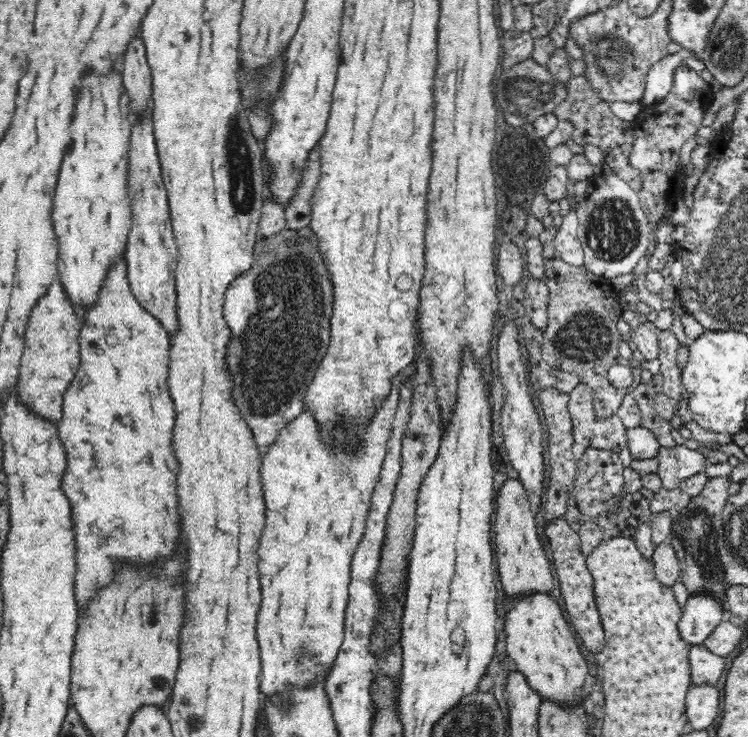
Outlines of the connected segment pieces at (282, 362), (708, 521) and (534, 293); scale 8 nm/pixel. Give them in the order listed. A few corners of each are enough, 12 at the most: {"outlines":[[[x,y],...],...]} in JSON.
{"outlines":[[[309,226],[224,294],[230,396],[262,450],[304,411],[333,286]],[[712,477],[675,516],[670,544],[690,597],[725,606],[717,552],[730,477]],[[543,279],[526,284],[526,318],[546,331],[550,291]]]}

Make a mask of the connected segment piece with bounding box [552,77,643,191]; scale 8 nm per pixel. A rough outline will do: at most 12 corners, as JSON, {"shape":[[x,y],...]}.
{"shape":[[583,77],[566,83],[552,114],[570,142],[597,146],[632,189],[633,123],[619,120]]}

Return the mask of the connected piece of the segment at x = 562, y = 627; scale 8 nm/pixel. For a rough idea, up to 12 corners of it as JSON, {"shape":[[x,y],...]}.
{"shape":[[548,593],[507,598],[506,652],[560,706],[588,666]]}

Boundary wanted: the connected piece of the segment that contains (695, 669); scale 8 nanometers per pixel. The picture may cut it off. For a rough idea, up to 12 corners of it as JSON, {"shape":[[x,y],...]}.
{"shape":[[703,644],[690,648],[694,684],[716,685],[724,657]]}

